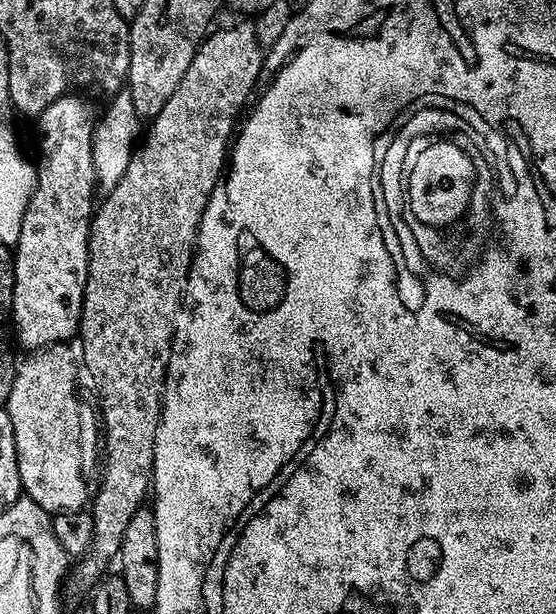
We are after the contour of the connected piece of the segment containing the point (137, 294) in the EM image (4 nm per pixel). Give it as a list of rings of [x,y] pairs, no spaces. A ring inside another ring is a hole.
[[[246,18],[239,19],[235,28],[218,28],[207,35],[202,45],[196,50],[192,58],[192,66],[188,66],[188,74],[180,78],[180,86],[176,86],[176,94],[164,102],[164,110],[156,114],[149,121],[150,129],[145,129],[144,139],[135,147],[132,158],[128,162],[128,170],[124,170],[124,178],[105,197],[106,201],[97,205],[96,211],[90,222],[90,261],[88,262],[88,278],[84,290],[84,302],[82,303],[82,323],[80,325],[80,340],[82,336],[82,352],[80,348],[80,360],[90,371],[94,384],[98,387],[98,400],[102,403],[102,424],[106,427],[106,469],[102,472],[102,481],[98,484],[98,493],[92,496],[92,515],[94,517],[94,537],[92,546],[73,565],[72,575],[65,581],[65,595],[85,597],[93,589],[94,585],[107,575],[109,564],[113,565],[118,559],[118,551],[124,542],[124,530],[128,530],[128,524],[132,522],[137,512],[143,511],[148,493],[152,488],[154,479],[154,443],[156,442],[156,430],[162,419],[162,390],[166,382],[166,367],[170,361],[170,339],[174,336],[174,322],[178,319],[180,309],[184,304],[186,290],[186,278],[196,260],[196,245],[198,242],[198,223],[204,214],[204,206],[217,186],[224,172],[224,165],[228,160],[228,149],[232,144],[232,137],[236,132],[236,125],[247,107],[246,99],[253,97],[254,83],[262,72],[262,44],[258,41],[258,32],[253,28],[251,21]]]

